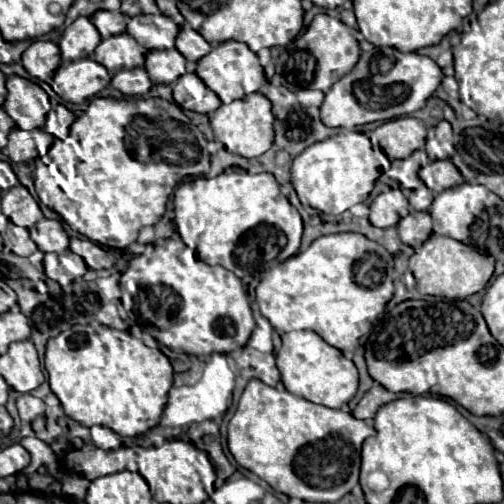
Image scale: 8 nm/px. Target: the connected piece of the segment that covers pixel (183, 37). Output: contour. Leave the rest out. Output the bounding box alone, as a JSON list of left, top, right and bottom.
[175,24,211,62]

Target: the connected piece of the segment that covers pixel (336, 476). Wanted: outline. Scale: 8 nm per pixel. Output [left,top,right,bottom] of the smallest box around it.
[229,378,375,502]

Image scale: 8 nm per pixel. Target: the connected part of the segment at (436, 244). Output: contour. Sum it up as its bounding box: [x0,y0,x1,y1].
[409,236,493,300]

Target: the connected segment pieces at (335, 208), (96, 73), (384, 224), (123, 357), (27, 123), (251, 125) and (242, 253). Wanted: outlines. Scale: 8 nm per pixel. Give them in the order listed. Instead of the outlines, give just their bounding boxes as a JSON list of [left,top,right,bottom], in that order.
[[291,132,391,214],[53,58,111,104],[369,194,401,228],[45,324,173,436],[3,76,51,130],[211,92,275,158],[173,167,303,280]]

